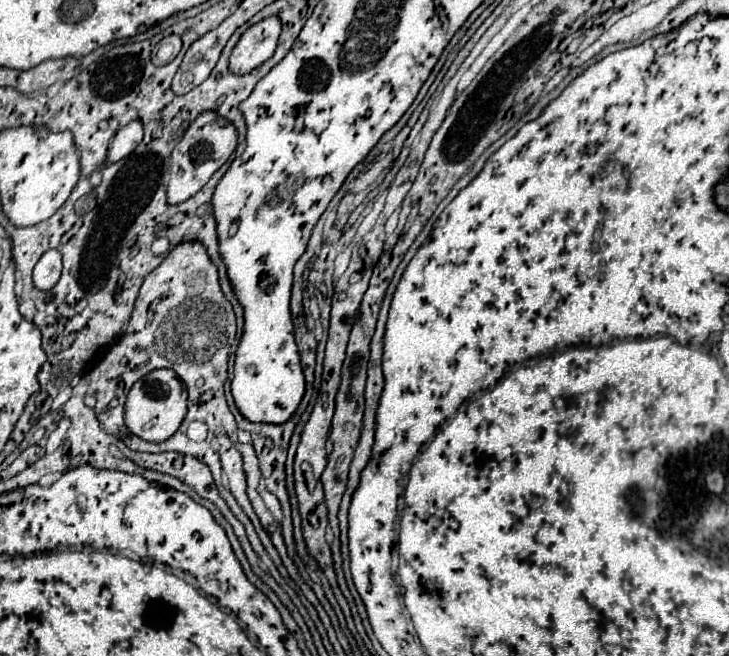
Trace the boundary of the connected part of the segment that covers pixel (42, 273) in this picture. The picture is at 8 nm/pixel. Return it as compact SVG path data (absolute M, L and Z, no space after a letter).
M48 250L42 254L38 264L34 266L32 280L38 290L50 290L62 276L62 254L60 250Z

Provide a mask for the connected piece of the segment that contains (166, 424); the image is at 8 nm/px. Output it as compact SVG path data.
M168 368L154 370L144 378L140 378L130 388L126 400L126 416L124 416L126 426L134 436L140 436L142 440L164 442L180 428L186 416L186 400L188 400L188 392L174 370Z

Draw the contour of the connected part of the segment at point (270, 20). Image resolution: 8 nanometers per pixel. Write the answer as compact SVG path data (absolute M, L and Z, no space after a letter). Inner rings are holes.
M268 16L262 22L250 26L230 56L230 70L234 74L250 74L260 68L268 58L274 56L278 36L282 32L280 20L276 16Z

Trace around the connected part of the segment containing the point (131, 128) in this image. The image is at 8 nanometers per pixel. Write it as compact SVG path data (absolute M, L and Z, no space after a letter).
M134 120L116 132L110 152L108 152L108 162L112 164L126 158L140 142L142 142L142 122Z

